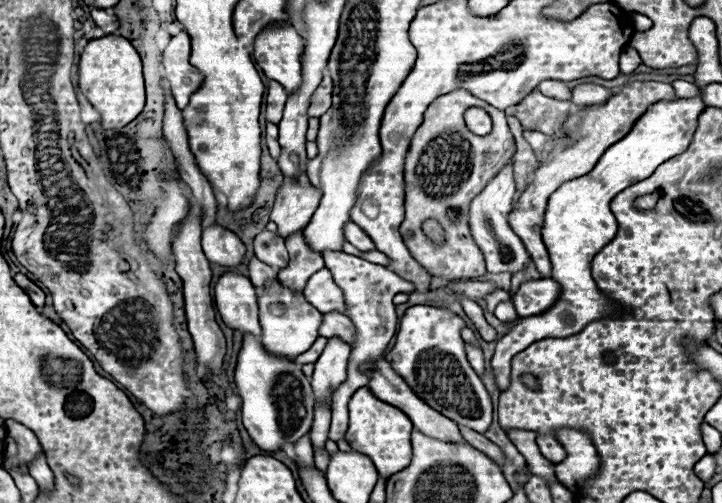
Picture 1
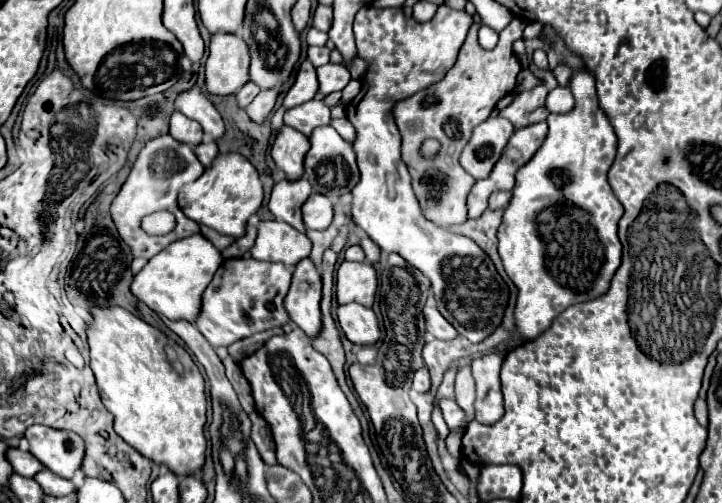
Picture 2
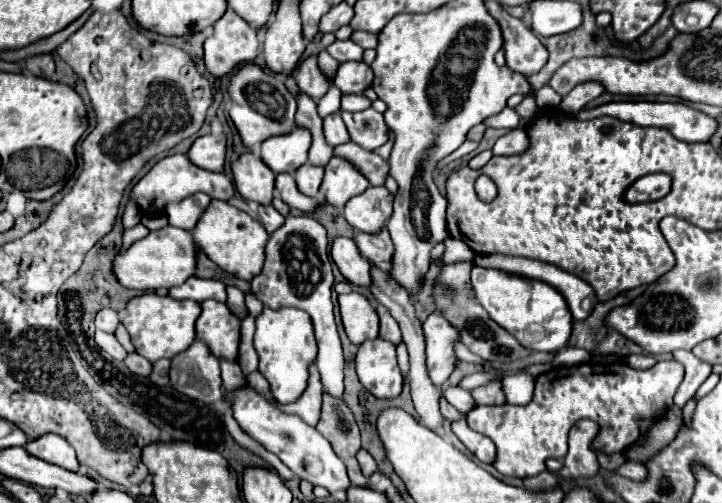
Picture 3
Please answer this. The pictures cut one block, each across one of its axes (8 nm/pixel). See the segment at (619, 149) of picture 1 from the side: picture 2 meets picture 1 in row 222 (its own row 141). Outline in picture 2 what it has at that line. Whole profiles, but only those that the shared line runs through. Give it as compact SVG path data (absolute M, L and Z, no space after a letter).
M582 68L572 76L586 76L582 80L570 80L570 90L576 98L576 108L568 114L548 116L548 136L538 152L516 172L516 186L512 200L504 210L502 224L498 228L498 252L512 282L518 286L516 302L516 328L524 340L538 338L550 328L552 320L568 306L596 298L610 286L614 272L620 266L622 246L618 240L618 218L622 206L614 196L606 172L616 156L616 134L598 106L596 78L590 70Z

